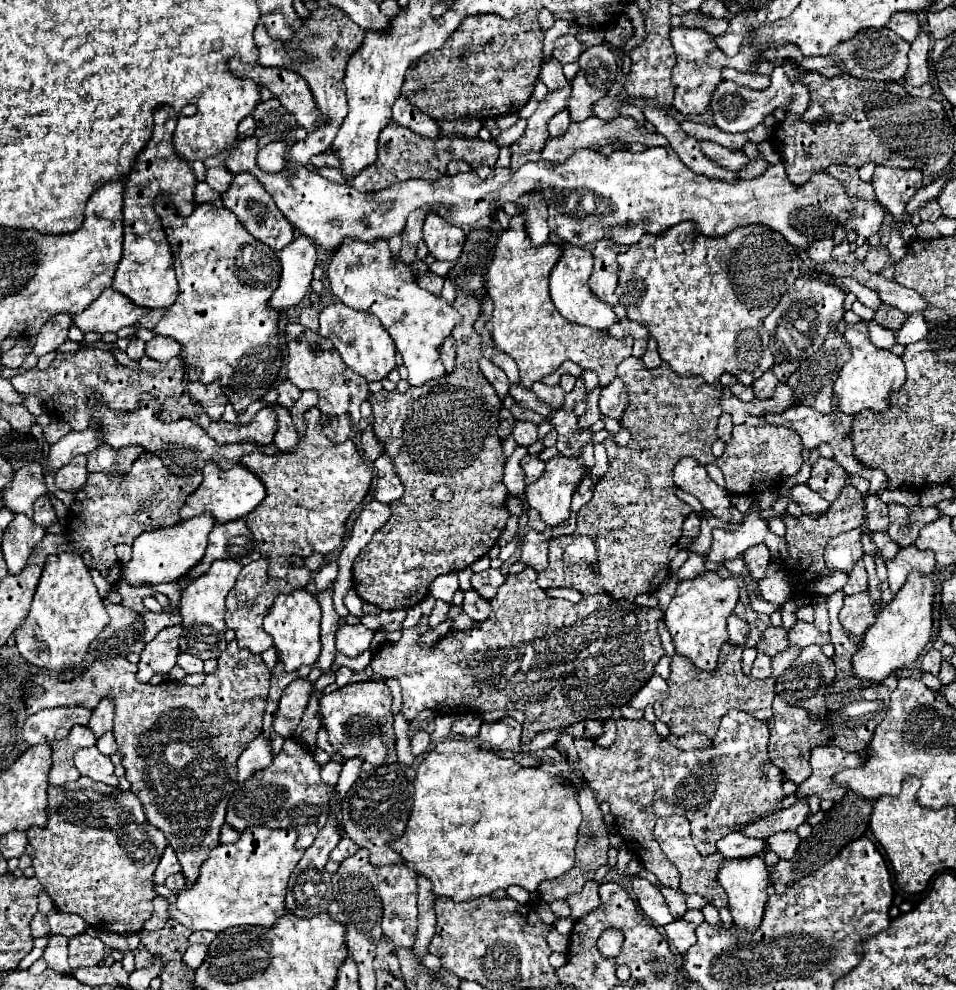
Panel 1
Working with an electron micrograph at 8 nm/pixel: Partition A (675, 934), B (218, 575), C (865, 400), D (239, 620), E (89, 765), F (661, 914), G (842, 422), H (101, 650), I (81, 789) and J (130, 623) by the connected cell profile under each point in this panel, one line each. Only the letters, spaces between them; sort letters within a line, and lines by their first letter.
A
B
C
D
E
F
G
H J
I

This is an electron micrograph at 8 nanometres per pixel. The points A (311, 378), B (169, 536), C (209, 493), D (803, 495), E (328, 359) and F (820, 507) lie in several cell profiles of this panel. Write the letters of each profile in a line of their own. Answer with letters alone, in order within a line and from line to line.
A E
B
C
D F

